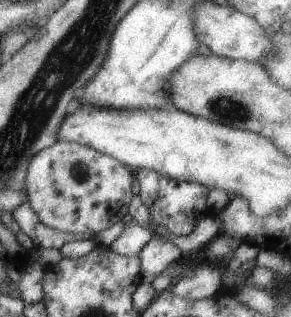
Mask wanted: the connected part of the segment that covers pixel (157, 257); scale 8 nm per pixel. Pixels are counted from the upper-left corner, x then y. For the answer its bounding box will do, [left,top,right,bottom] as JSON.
[138,234,182,284]

